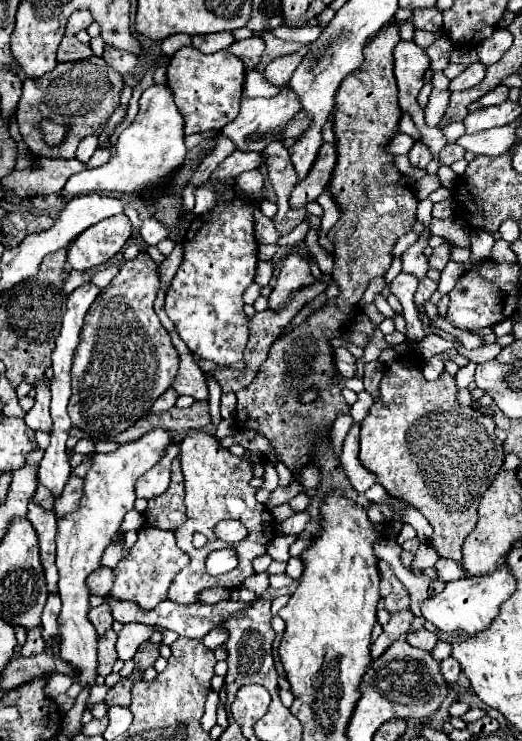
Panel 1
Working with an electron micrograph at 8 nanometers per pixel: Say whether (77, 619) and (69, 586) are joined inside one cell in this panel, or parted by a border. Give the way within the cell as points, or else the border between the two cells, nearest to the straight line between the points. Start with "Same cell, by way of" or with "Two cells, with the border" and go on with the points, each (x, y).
Same cell, by way of (69, 603)

